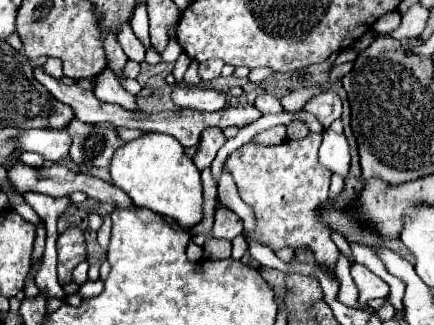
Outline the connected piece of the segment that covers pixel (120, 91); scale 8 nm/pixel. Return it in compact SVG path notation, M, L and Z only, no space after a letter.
M102 70L96 76L96 90L94 90L94 94L102 102L118 104L118 106L122 106L126 110L138 112L136 98L128 90L124 90L124 86L120 84L120 80L116 78L116 74L112 70Z

